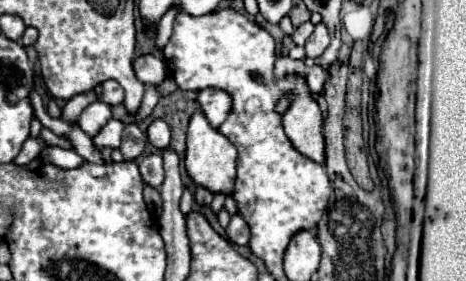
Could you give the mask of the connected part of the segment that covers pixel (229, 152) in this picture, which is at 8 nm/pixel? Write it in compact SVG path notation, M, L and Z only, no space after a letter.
M195 111L189 119L187 155L185 155L185 165L187 165L185 169L191 175L191 179L197 185L203 185L213 193L231 195L233 183L235 183L235 161L237 161L235 145L225 135L221 135L217 129L213 129L201 111Z

